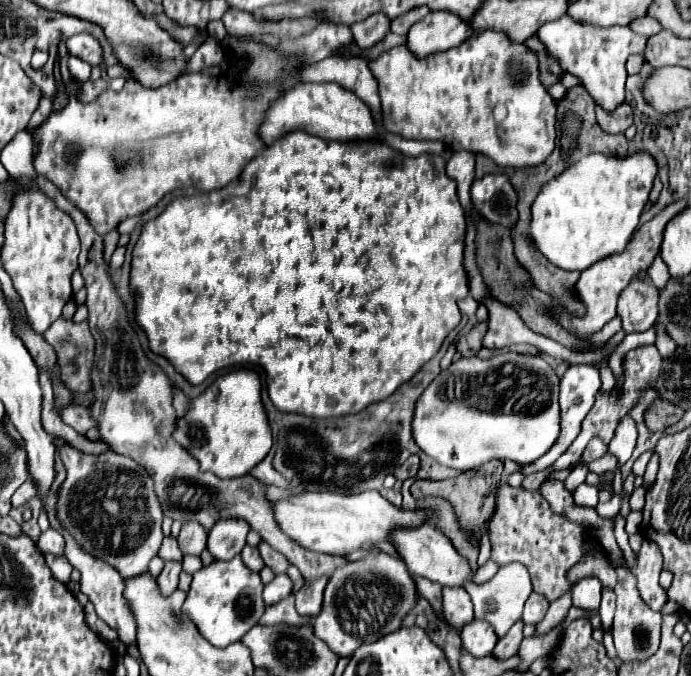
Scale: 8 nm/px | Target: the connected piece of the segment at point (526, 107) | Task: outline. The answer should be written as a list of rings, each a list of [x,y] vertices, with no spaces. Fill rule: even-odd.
[[[484,30],[484,34],[478,34],[466,42],[462,42],[460,46],[456,48],[450,48],[446,52],[440,52],[440,54],[430,54],[428,58],[416,58],[408,46],[396,46],[396,48],[390,48],[386,52],[382,52],[376,60],[372,60],[370,64],[372,68],[372,74],[378,82],[378,94],[380,94],[380,102],[382,102],[382,118],[384,118],[384,128],[392,134],[400,134],[404,138],[412,138],[412,140],[440,140],[444,142],[448,148],[452,150],[468,150],[468,152],[474,152],[474,154],[486,154],[488,158],[492,158],[498,166],[512,166],[512,168],[526,168],[526,166],[538,166],[542,164],[554,150],[554,138],[556,138],[556,100],[548,94],[548,90],[542,86],[540,82],[540,70],[538,70],[538,58],[536,58],[536,52],[532,52],[528,46],[524,44],[518,44],[518,42],[510,42],[510,38],[506,34],[500,34],[496,30]],[[510,62],[514,64],[512,66],[512,78],[518,78],[520,80],[520,74],[522,74],[522,80],[520,82],[514,82],[510,78]],[[496,76],[498,76],[498,86],[502,88],[502,102],[498,106],[494,106],[490,102],[490,96],[492,96],[492,86],[496,82]]]

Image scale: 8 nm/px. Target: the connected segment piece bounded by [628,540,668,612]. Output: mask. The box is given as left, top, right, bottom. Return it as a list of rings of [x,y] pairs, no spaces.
[[[644,540],[642,550],[640,550],[640,560],[636,568],[630,568],[632,574],[636,576],[636,586],[640,592],[640,598],[654,610],[660,612],[660,608],[666,604],[668,596],[658,584],[658,576],[662,572],[662,554],[660,548],[654,542]]]

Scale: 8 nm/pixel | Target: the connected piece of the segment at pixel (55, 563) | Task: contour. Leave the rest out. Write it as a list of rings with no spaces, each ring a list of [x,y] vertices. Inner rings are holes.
[[[48,554],[48,556],[46,556],[46,564],[50,566],[52,574],[54,574],[60,582],[68,584],[68,580],[70,580],[70,572],[72,572],[72,566],[70,566],[70,562],[68,562],[64,556],[52,556],[52,554]]]

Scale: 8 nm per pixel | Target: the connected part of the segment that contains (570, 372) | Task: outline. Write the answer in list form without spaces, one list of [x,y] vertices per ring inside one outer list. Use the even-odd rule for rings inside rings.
[[[576,364],[576,366],[570,366],[566,370],[566,374],[560,378],[560,426],[562,426],[562,432],[560,432],[560,436],[554,446],[544,456],[521,468],[521,473],[524,476],[548,468],[552,462],[555,462],[567,450],[580,433],[582,420],[586,418],[588,410],[592,408],[592,402],[594,402],[598,390],[600,390],[600,374],[598,374],[598,370],[594,366]]]

